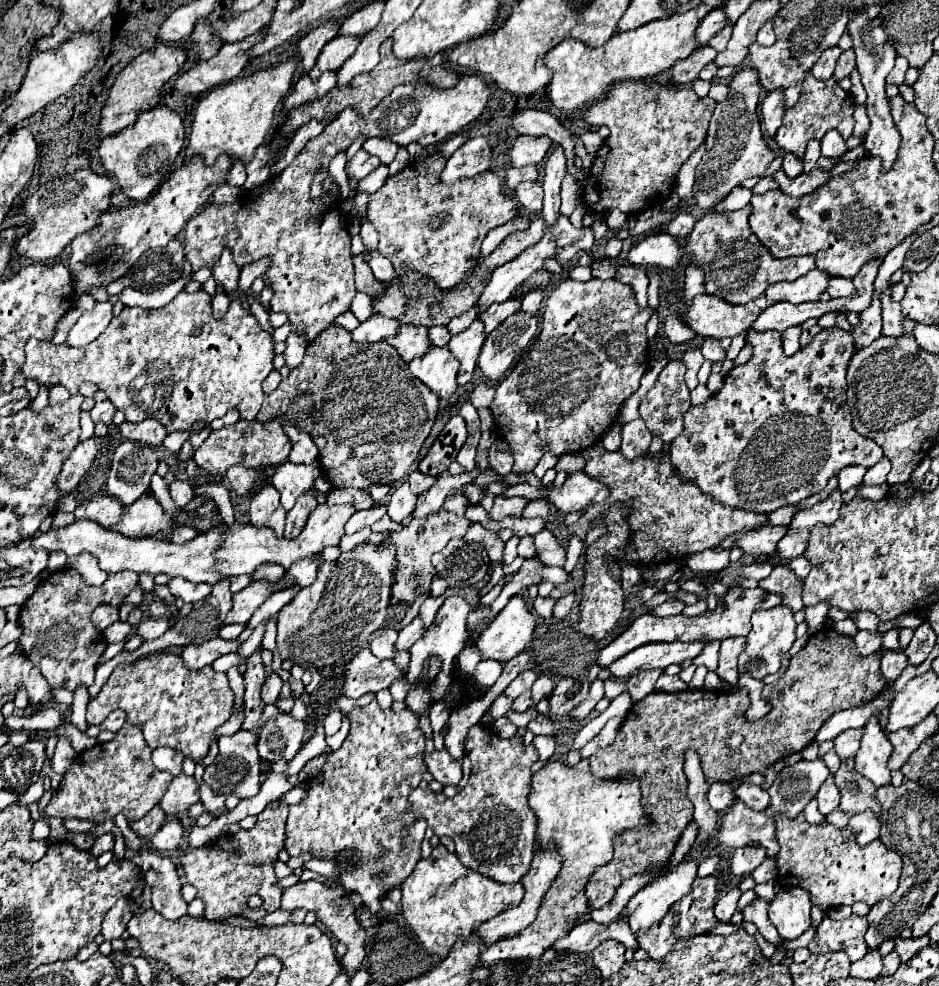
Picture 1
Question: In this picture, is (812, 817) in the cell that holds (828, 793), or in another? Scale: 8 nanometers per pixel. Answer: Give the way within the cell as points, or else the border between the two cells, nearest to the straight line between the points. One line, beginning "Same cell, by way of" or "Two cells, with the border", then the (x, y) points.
Two cells, with the border (816, 797), (816, 800), (818, 800), (818, 810), (824, 816), (826, 816)

